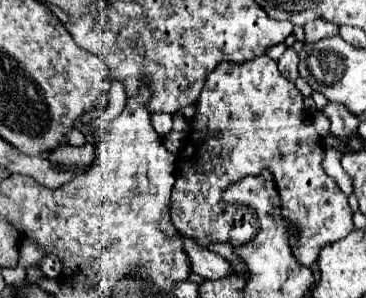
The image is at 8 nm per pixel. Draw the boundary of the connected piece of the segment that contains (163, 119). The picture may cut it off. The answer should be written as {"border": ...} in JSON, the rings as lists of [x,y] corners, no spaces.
{"border":[[[154,114],[152,124],[154,124],[154,130],[158,132],[158,136],[166,138],[172,130],[172,116],[170,114]]]}

